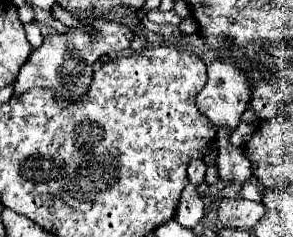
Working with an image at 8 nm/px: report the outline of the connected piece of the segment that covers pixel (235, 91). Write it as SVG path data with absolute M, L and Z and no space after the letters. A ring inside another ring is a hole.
M227 61L211 63L207 67L207 75L209 75L209 81L197 95L197 109L215 125L215 129L225 129L231 135L233 129L237 129L237 125L241 123L241 115L249 103L249 95L251 95L249 79L243 75L241 69L237 69Z

